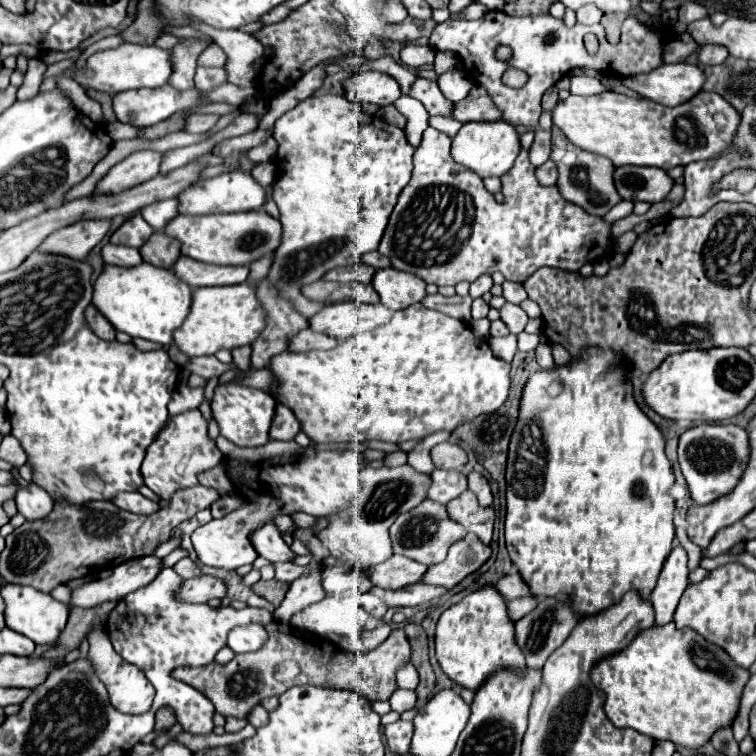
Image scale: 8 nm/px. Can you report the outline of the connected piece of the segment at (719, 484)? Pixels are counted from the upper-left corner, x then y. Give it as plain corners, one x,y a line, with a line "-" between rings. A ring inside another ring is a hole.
699,424
681,434
677,448
679,466
683,478
687,480
689,494
697,504
707,504
735,488
749,458
747,438
747,432
733,424

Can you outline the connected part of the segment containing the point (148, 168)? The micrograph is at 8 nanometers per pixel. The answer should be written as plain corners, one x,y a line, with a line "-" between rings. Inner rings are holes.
153,150
133,152
125,160
117,162
95,186
95,192
123,192
137,184
143,184
159,174
161,154

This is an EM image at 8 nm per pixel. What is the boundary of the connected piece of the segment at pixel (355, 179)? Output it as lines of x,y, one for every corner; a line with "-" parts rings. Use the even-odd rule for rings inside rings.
333,94
309,96
293,110
285,112
275,122
273,138
279,144
279,176
275,180
273,200
277,202
279,220
283,224
283,242
275,250
267,280
273,288
277,288
279,296
291,300
295,310
311,318
315,312
319,312
321,306
305,298
301,294
301,288
305,284
317,282
333,268
355,266
357,262
361,262
363,254
377,250
387,220
397,204
399,192
411,178
411,160
415,148
407,142
401,128
387,124
377,116
369,116
359,108
359,104

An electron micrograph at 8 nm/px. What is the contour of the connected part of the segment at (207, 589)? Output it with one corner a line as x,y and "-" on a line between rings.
199,576
185,580
181,588
181,598
189,602
209,602
211,598
225,598
227,586
223,580
213,576

